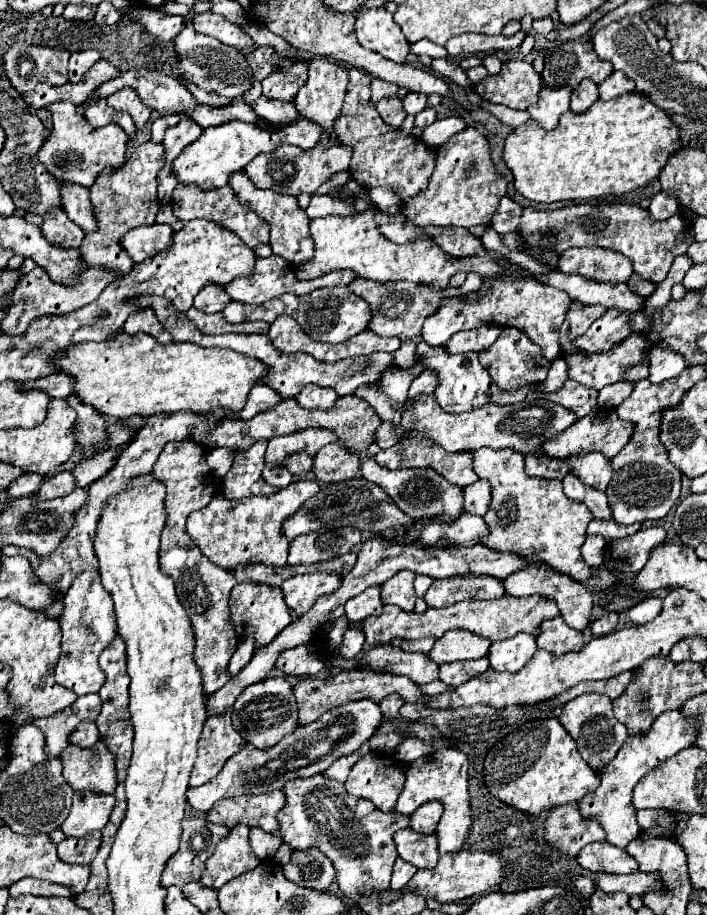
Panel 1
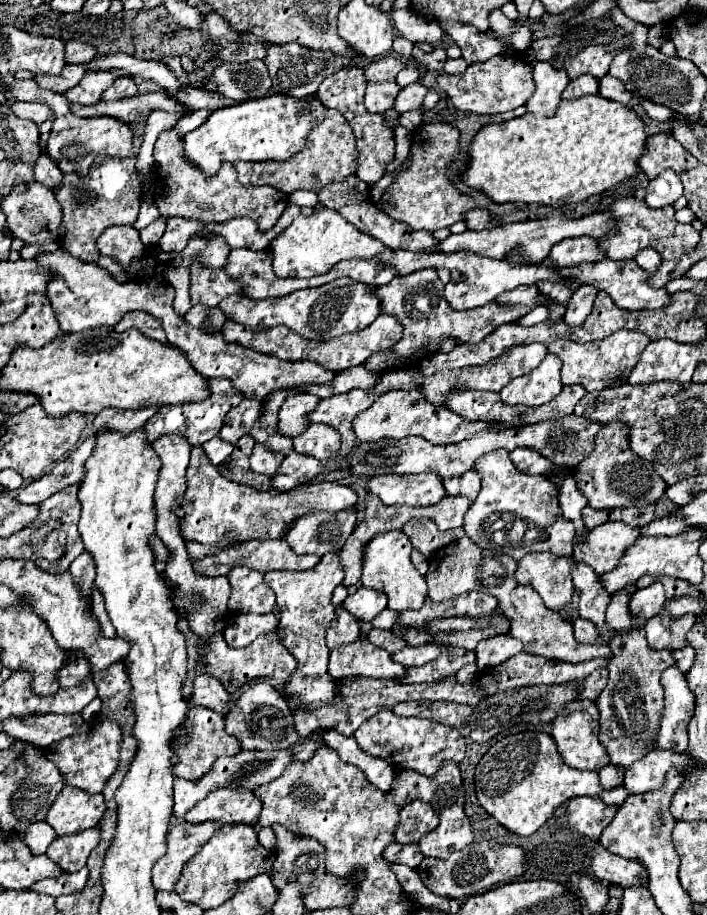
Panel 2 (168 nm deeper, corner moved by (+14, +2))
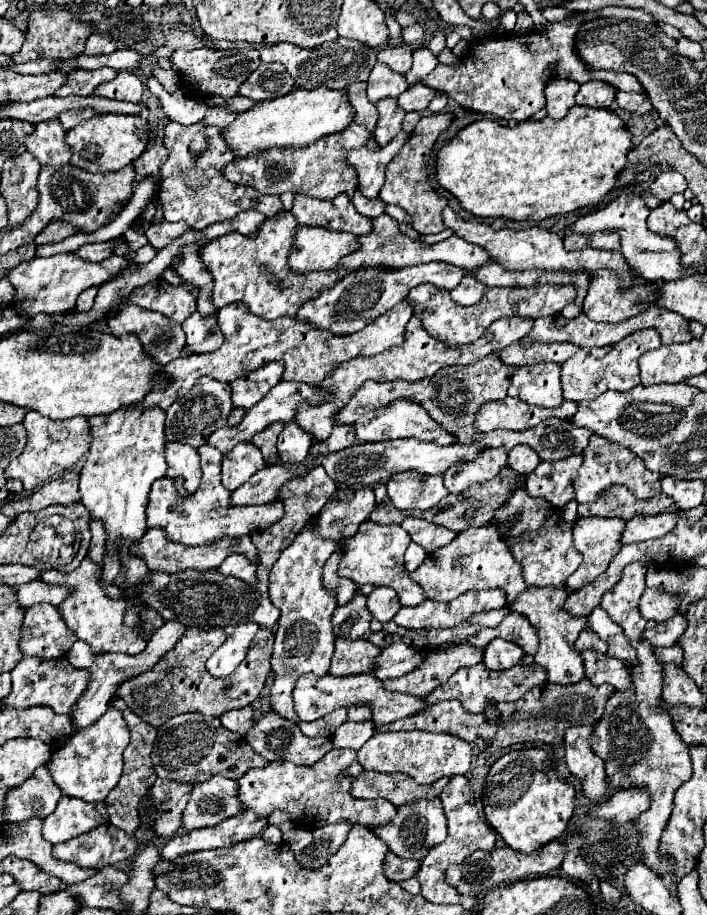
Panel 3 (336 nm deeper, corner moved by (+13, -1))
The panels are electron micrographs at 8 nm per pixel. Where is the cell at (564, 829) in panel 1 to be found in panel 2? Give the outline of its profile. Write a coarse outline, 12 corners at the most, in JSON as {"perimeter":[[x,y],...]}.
{"perimeter":[[595,796],[567,802],[567,826],[597,840],[619,806]]}

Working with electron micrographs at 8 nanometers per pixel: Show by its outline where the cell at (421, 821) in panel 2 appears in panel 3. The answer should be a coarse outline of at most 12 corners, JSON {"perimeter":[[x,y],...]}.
{"perimeter":[[442,803],[398,807],[372,831],[404,859],[422,861],[446,839]]}

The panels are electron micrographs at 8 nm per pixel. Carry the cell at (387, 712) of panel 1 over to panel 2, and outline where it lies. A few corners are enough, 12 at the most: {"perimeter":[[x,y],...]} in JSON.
{"perimeter":[[377,712],[353,736],[369,756],[433,776],[465,738],[425,718]]}

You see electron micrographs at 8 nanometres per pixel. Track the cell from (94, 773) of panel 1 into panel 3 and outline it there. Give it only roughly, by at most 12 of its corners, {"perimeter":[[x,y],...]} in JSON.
{"perimeter":[[118,709],[52,751],[64,795],[104,801],[130,741]]}

